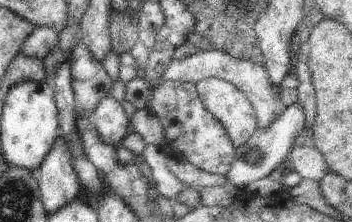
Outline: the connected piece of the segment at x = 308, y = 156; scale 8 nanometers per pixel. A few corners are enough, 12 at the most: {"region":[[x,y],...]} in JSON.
{"region":[[311,145],[292,149],[282,183],[292,189],[303,179],[320,182],[330,171]]}

